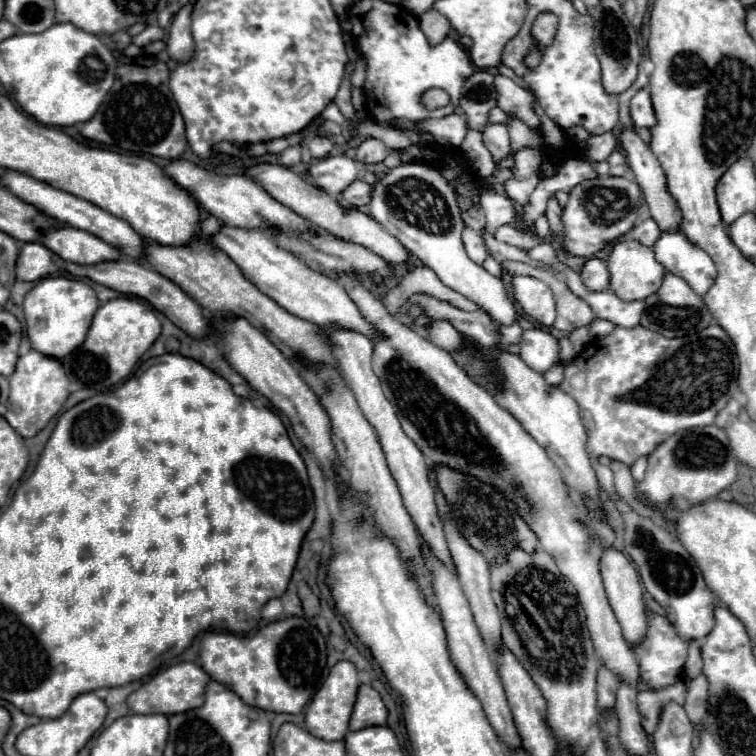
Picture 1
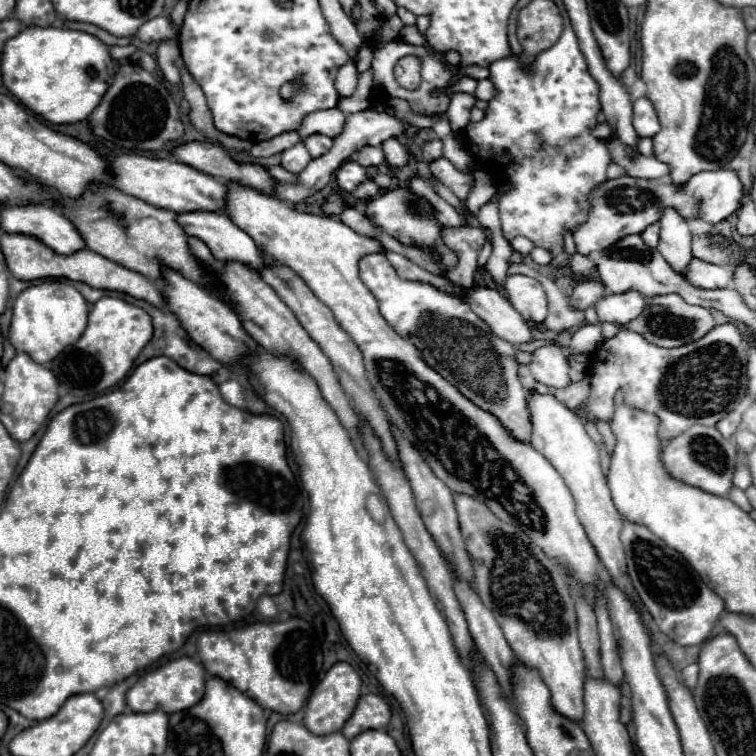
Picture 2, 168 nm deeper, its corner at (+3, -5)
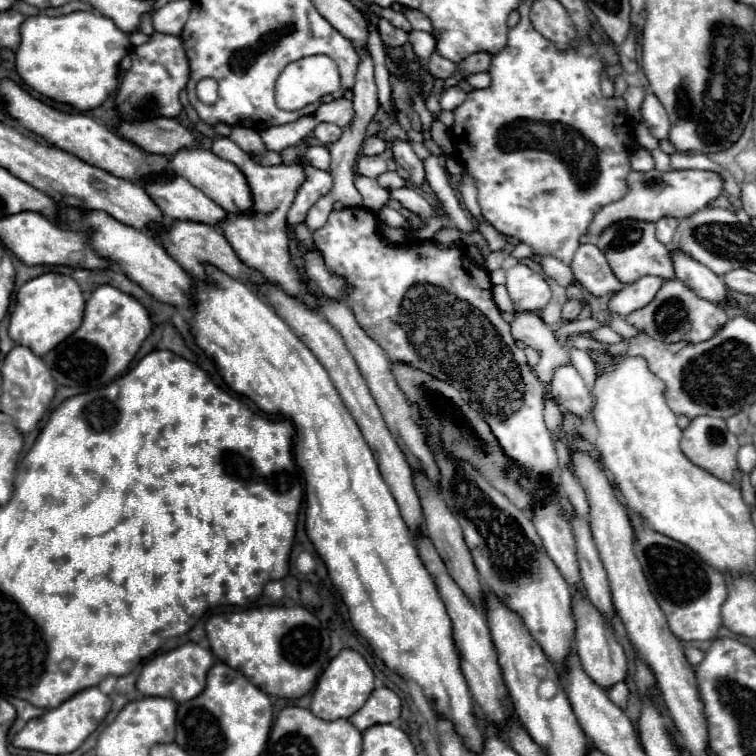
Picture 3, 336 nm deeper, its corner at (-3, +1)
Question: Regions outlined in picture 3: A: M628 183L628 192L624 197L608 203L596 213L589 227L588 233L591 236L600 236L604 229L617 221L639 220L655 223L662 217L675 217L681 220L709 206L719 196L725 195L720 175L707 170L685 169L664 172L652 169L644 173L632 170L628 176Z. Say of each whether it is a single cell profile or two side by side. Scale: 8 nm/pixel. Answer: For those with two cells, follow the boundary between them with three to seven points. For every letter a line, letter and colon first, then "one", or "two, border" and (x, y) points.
A: one

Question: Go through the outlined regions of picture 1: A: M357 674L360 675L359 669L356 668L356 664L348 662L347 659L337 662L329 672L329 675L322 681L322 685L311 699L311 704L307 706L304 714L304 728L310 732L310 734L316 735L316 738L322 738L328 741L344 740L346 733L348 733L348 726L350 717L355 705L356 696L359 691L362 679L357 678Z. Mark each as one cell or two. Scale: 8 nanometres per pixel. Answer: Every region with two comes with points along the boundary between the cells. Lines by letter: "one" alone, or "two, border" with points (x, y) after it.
A: one

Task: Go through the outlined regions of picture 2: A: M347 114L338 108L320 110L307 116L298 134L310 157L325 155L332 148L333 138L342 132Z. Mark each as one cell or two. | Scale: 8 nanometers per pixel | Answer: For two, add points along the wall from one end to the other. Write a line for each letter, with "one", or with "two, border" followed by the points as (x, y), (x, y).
A: two, border (332, 138), (325, 134), (314, 133), (302, 139)

